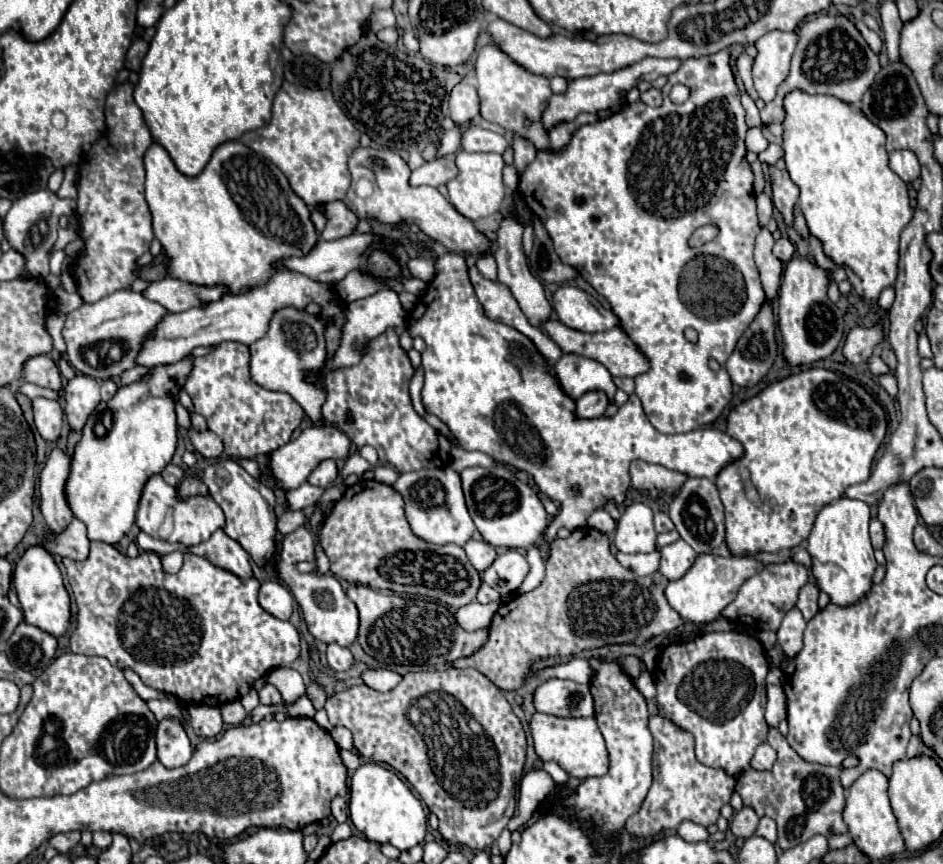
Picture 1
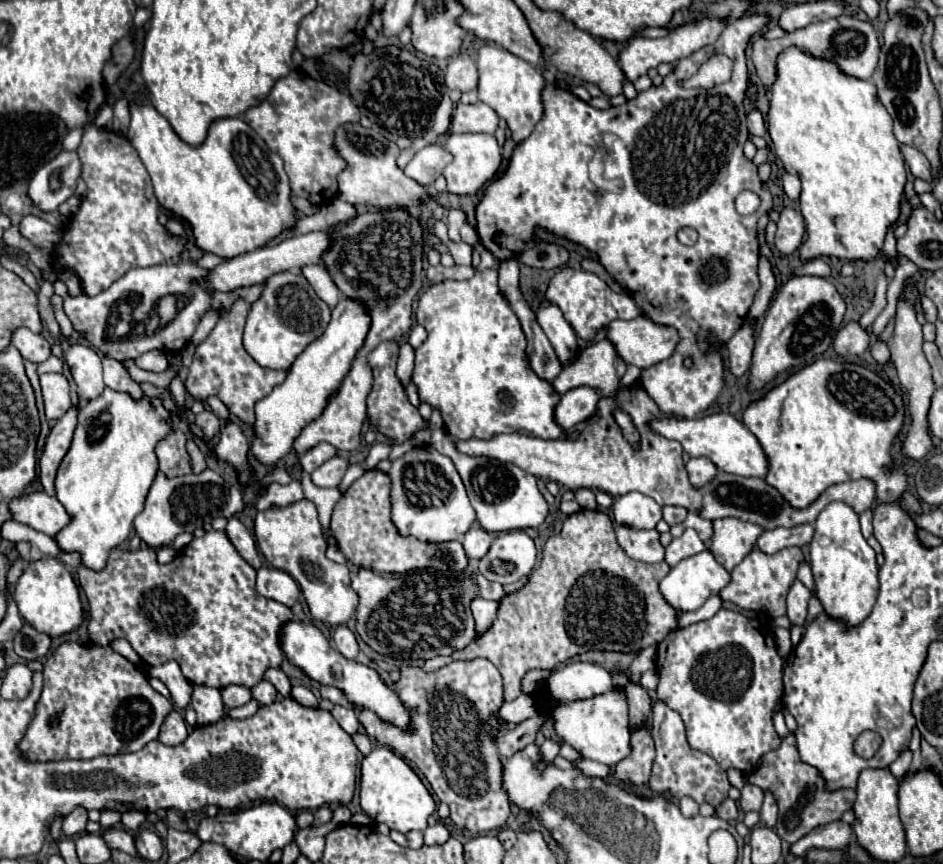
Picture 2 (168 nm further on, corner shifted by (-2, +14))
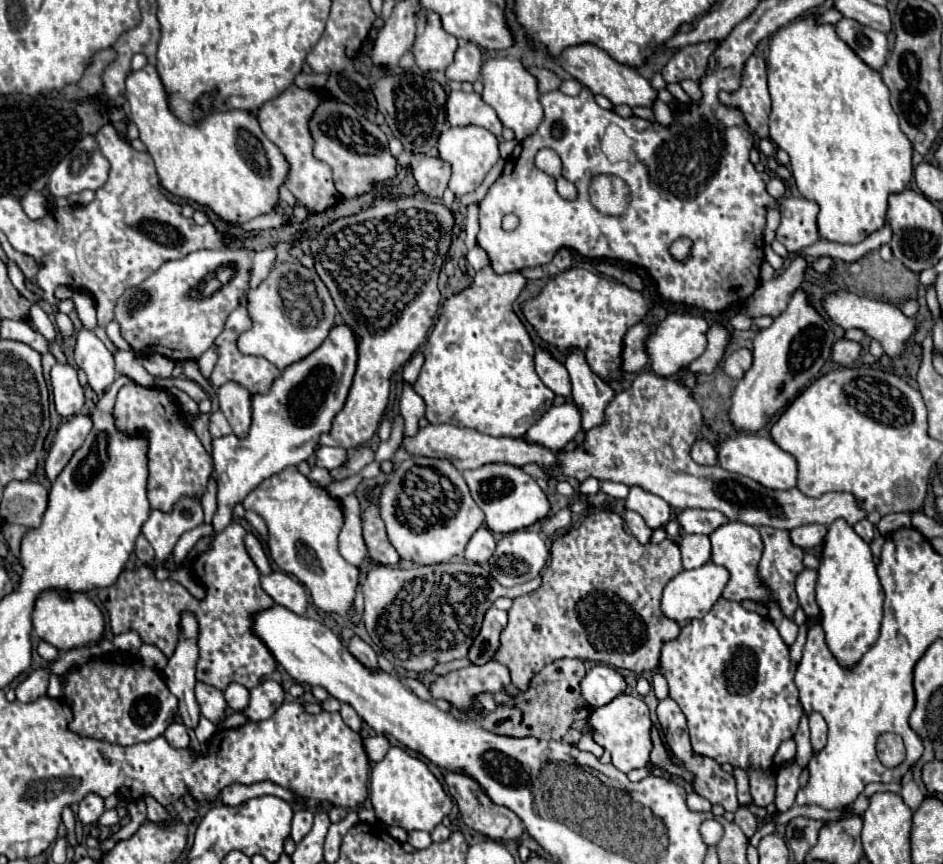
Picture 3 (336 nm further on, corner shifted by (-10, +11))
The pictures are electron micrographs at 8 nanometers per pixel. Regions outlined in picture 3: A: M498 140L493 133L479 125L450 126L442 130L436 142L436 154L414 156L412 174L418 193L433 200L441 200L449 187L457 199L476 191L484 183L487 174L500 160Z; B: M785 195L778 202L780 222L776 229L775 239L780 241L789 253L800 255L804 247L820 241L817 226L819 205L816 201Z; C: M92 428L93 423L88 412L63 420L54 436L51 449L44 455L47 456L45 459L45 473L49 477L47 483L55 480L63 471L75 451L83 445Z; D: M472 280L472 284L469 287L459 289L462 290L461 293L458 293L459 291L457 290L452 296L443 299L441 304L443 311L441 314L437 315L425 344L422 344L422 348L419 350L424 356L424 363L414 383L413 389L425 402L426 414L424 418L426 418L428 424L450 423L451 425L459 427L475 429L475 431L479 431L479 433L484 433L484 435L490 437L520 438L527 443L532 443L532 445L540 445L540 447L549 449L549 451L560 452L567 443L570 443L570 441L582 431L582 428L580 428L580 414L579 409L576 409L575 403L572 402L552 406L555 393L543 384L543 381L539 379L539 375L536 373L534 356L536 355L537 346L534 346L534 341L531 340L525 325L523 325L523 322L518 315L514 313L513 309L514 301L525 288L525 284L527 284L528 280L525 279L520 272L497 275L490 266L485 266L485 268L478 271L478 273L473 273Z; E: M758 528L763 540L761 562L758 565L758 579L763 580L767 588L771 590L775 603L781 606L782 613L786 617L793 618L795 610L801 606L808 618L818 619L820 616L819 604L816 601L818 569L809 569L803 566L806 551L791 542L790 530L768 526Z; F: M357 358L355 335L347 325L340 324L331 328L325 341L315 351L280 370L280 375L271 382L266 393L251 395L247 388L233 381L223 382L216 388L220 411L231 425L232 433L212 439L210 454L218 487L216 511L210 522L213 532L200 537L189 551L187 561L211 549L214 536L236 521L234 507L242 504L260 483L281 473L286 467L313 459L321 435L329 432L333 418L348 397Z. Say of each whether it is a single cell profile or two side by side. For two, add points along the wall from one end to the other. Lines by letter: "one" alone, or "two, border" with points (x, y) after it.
A: two, border (437, 154), (450, 167), (450, 177), (447, 181), (448, 186)
B: one
C: one
D: two, border (552, 406), (546, 409), (520, 438)
E: two, border (805, 568), (794, 580), (797, 602), (800, 605)
F: two, border (251, 395), (251, 420), (246, 434), (242, 437), (232, 433)

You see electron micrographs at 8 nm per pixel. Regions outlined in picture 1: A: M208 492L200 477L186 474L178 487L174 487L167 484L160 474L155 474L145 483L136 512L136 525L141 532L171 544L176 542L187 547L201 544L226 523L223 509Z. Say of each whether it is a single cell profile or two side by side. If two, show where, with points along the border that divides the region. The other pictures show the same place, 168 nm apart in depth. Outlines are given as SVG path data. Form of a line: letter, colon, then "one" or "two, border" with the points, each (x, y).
A: two, border (178, 487), (177, 494), (182, 498), (188, 495), (207, 493)

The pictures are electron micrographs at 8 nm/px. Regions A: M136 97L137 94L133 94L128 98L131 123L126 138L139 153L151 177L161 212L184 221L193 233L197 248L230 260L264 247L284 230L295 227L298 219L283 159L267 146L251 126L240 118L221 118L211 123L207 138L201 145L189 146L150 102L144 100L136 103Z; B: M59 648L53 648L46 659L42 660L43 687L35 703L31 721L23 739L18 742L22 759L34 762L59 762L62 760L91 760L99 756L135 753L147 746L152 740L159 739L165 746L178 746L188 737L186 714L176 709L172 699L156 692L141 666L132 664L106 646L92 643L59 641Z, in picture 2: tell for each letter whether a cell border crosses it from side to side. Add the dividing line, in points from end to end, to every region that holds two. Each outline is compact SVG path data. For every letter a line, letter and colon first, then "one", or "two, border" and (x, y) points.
A: one
B: two, border (175, 708), (163, 719), (159, 728), (158, 738)

